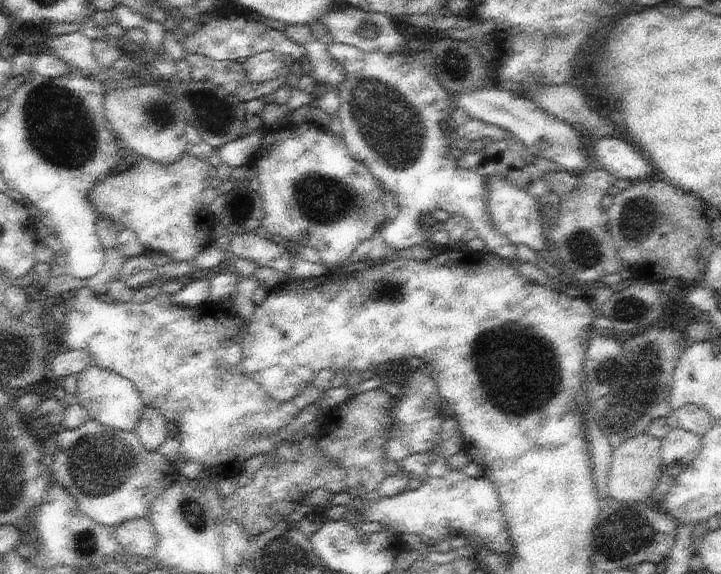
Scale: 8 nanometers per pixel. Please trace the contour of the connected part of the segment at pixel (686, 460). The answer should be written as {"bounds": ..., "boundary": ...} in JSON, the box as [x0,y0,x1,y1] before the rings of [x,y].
{"bounds":[661,426,702,477],"boundary":[[[680,426],[670,429],[663,442],[661,450],[663,472],[672,477],[676,477],[684,468],[688,468],[688,464],[696,458],[702,448],[701,436]]]}

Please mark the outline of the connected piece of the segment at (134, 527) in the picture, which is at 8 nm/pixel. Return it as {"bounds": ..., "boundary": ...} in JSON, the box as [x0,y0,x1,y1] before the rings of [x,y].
{"bounds":[116,517,158,557],"boundary":[[[148,517],[121,523],[116,530],[118,543],[128,555],[155,557],[158,538]]]}

